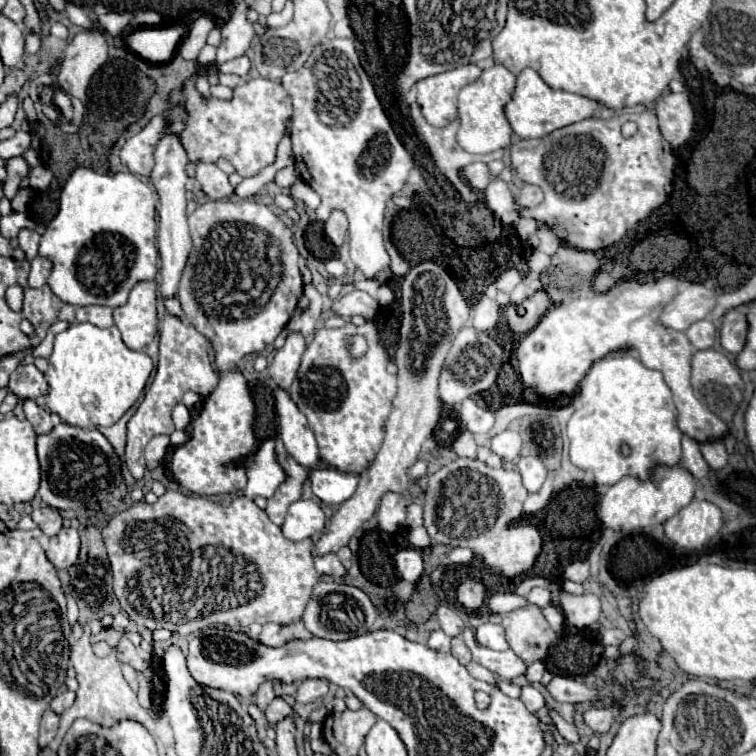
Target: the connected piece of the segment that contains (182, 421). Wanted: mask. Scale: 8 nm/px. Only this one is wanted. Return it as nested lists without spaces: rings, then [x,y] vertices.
[[[177,404],[175,410],[173,410],[173,422],[175,422],[175,428],[187,428],[189,420],[191,420],[191,414],[189,414],[187,406],[185,406],[185,404]]]

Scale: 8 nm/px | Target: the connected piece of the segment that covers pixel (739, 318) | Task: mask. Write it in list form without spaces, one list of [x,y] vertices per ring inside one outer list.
[[[731,310],[723,316],[723,324],[721,324],[721,332],[719,332],[719,340],[723,350],[731,352],[731,354],[739,354],[745,346],[745,334],[747,334],[747,320],[743,312]]]

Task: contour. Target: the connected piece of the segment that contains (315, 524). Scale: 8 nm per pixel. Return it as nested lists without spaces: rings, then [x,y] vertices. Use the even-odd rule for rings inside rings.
[[[297,500],[289,506],[281,526],[283,536],[291,542],[311,538],[325,528],[325,514],[315,500]]]

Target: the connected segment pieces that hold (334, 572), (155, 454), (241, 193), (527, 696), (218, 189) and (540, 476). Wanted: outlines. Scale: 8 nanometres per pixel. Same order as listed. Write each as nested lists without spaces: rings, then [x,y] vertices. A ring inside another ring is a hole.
[[[325,554],[325,556],[315,556],[315,568],[321,576],[333,576],[333,578],[341,578],[345,574],[343,564],[339,562],[337,554]]]
[[[153,436],[145,448],[145,460],[147,460],[147,466],[149,468],[155,468],[165,452],[167,452],[167,446],[169,446],[169,436]]]
[[[261,172],[261,174],[257,174],[257,176],[253,176],[253,178],[245,178],[237,188],[235,188],[235,194],[239,196],[239,198],[251,198],[251,196],[255,196],[263,186],[265,186],[265,182],[269,182],[271,180],[271,174],[269,172]]]
[[[531,684],[521,686],[521,696],[519,696],[519,700],[527,706],[529,712],[535,712],[535,710],[539,710],[539,708],[545,706],[543,694],[541,694],[535,686],[531,686]]]
[[[199,164],[197,180],[201,182],[203,192],[211,200],[221,200],[221,198],[233,196],[233,186],[229,184],[229,176],[225,172],[221,172],[215,164]]]
[[[523,456],[517,464],[519,472],[521,472],[521,478],[523,478],[523,486],[529,490],[529,492],[537,492],[541,488],[541,484],[545,482],[545,476],[547,476],[547,468],[545,464],[541,462],[539,456]]]

